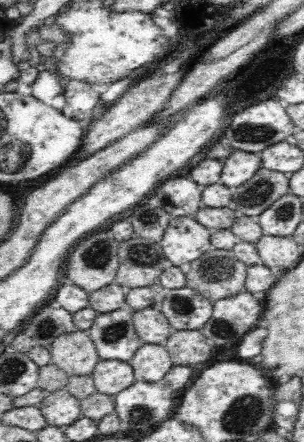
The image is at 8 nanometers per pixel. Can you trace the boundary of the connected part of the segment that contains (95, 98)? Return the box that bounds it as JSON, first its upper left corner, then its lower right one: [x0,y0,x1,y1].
[62,78,102,126]

